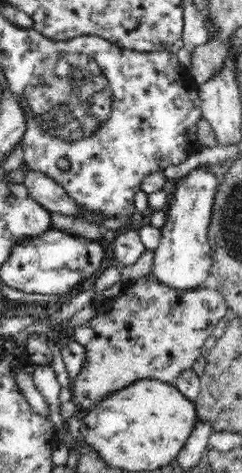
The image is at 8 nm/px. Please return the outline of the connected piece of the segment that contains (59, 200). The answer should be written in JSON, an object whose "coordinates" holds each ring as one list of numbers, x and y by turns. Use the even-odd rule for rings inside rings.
{"coordinates":[[25,168,24,185,29,189,31,197,50,213,57,212,63,216,83,218,93,224,99,224,99,220,106,218,101,211,91,212,75,203,75,200,67,195,65,188,47,174]]}

